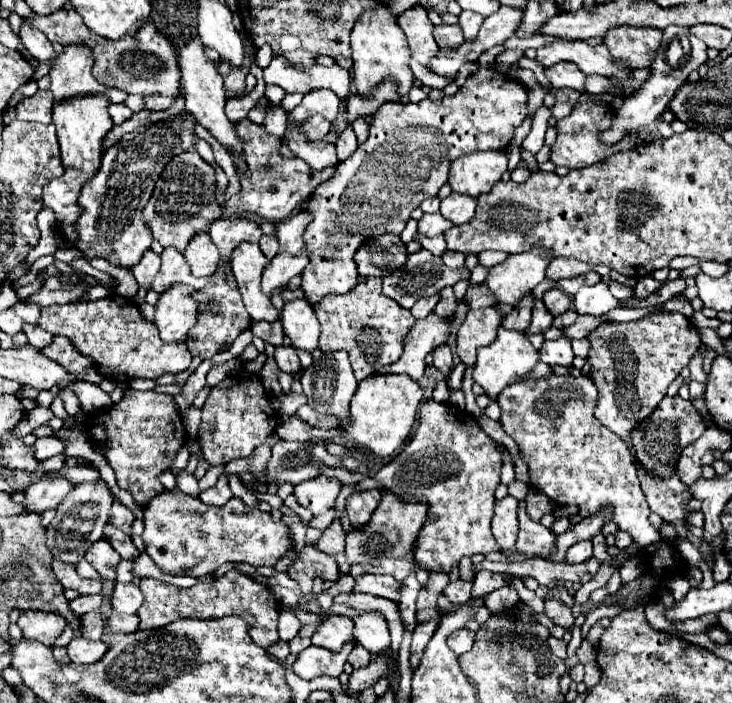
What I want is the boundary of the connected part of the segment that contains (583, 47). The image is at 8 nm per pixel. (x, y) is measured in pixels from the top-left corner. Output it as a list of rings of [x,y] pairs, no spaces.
[[[557,40],[553,44],[537,48],[537,60],[543,66],[555,66],[557,62],[573,62],[583,74],[601,74],[609,78],[631,78],[633,70],[625,70],[625,66],[613,66],[613,60],[609,58],[609,50],[605,50],[605,44],[601,46],[589,46],[583,40]]]

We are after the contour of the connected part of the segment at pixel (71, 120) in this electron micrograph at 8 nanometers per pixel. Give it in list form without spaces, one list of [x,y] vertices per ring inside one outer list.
[[[83,94],[83,96],[67,98],[53,106],[53,124],[57,126],[57,138],[61,146],[61,160],[65,166],[65,174],[43,188],[41,200],[43,206],[51,208],[57,214],[57,224],[71,244],[75,244],[77,240],[73,222],[77,222],[77,214],[81,214],[81,208],[77,206],[81,186],[97,172],[103,154],[105,134],[109,132],[109,128],[113,128],[113,122],[107,112],[109,104],[111,100],[105,94]]]

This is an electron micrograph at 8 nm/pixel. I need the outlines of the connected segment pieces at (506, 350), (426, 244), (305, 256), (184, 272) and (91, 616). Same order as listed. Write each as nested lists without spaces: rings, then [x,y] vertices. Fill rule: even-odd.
[[[499,326],[495,342],[491,342],[489,346],[477,348],[477,362],[473,366],[473,380],[485,388],[485,394],[491,400],[495,400],[497,394],[501,394],[501,390],[505,386],[515,384],[521,376],[531,372],[537,362],[539,362],[539,352],[533,348],[533,344],[529,342],[529,338],[525,334],[521,334],[517,330],[505,330],[503,326]]]
[[[417,232],[413,237],[413,240],[418,241],[424,249],[438,257],[442,256],[442,254],[447,250],[445,249],[445,240],[443,240],[442,234],[428,238]]]
[[[299,212],[289,220],[277,224],[277,240],[279,240],[279,254],[269,262],[263,272],[261,288],[265,294],[273,296],[275,290],[287,286],[287,282],[301,274],[303,268],[309,264],[309,252],[303,240],[303,232],[311,224],[313,216],[309,212]]]
[[[165,248],[161,254],[161,268],[159,268],[157,276],[143,290],[155,290],[157,294],[163,294],[173,284],[189,284],[194,289],[200,290],[203,286],[209,285],[209,282],[211,282],[211,276],[195,278],[191,274],[189,264],[185,262],[185,258],[179,250]]]
[[[89,612],[81,618],[81,630],[79,636],[85,640],[101,640],[103,636],[103,616],[99,612]]]

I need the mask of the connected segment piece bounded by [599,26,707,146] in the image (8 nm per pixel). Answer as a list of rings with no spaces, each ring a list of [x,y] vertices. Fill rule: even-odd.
[[[667,26],[663,30],[663,40],[661,40],[661,46],[657,48],[657,54],[653,58],[653,62],[649,64],[649,78],[639,86],[639,90],[635,90],[633,94],[629,94],[623,104],[615,110],[615,116],[613,116],[613,122],[609,126],[609,130],[603,130],[599,134],[599,140],[605,144],[605,146],[615,146],[617,142],[621,142],[621,138],[629,136],[629,134],[637,134],[643,126],[649,126],[651,122],[655,122],[661,112],[665,112],[669,100],[675,96],[677,88],[681,84],[685,84],[687,76],[697,70],[703,62],[707,60],[707,46],[705,42],[701,42],[699,38],[695,38],[689,28],[683,28],[683,26]],[[685,36],[689,38],[689,44],[691,44],[691,50],[685,54]]]

